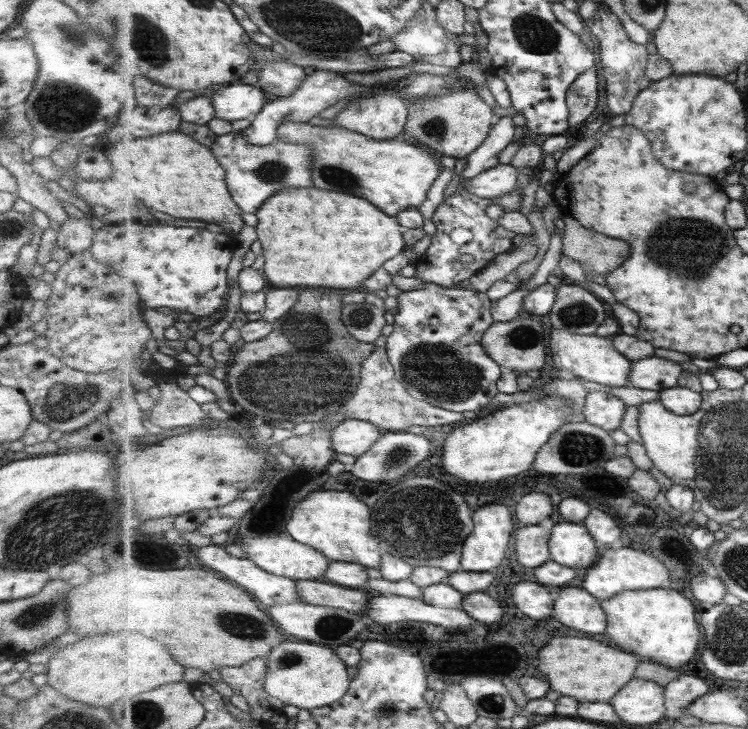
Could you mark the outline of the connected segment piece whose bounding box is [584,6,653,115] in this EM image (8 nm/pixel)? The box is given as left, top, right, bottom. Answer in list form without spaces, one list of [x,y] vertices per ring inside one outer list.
[[[600,6],[595,14],[584,22],[586,27],[590,29],[591,34],[595,35],[600,43],[599,53],[604,69],[603,76],[606,78],[607,105],[613,115],[628,115],[634,107],[634,100],[637,95],[653,83],[646,75],[650,58],[647,46],[636,44],[629,38],[621,18],[611,8]]]

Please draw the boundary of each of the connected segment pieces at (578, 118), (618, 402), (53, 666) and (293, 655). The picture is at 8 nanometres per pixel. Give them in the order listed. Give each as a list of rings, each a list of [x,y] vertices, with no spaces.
[[[591,68],[578,76],[567,93],[568,107],[570,108],[570,126],[577,126],[585,122],[593,110],[597,108],[599,100],[599,68]]]
[[[590,392],[586,396],[584,420],[603,430],[619,429],[625,409],[625,401],[610,392]]]
[[[103,634],[81,638],[52,654],[45,665],[47,685],[69,700],[83,704],[93,702],[95,706],[109,706],[117,698],[133,698],[163,684],[181,682],[186,674],[186,668],[175,662],[167,646],[143,634]]]
[[[287,640],[265,658],[268,666],[264,680],[265,690],[285,704],[299,709],[330,708],[346,695],[352,681],[347,672],[347,664],[335,654],[334,649],[320,644]]]

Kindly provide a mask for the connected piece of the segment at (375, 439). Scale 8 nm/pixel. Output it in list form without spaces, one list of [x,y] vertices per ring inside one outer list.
[[[347,419],[333,430],[333,448],[357,459],[369,452],[382,438],[380,427],[365,420]]]

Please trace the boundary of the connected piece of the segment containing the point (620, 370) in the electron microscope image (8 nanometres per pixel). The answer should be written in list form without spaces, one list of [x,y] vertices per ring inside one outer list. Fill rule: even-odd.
[[[553,328],[550,334],[550,346],[554,364],[562,373],[595,381],[605,386],[620,387],[630,384],[632,360],[623,356],[623,353],[615,348],[611,338],[597,334],[582,335],[570,330]]]

